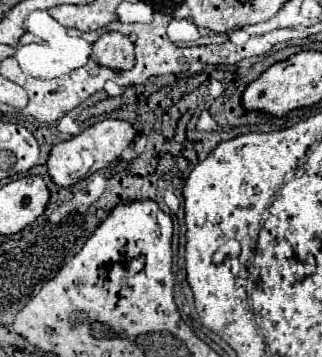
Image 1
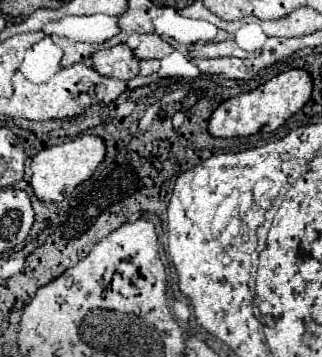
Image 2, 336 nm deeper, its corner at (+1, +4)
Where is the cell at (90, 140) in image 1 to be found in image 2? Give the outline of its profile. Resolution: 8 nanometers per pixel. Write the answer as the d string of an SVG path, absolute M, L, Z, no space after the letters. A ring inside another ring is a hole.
M76 136L64 144L38 152L32 158L32 180L30 180L36 198L42 202L62 202L66 196L72 194L72 190L78 184L86 182L94 174L96 166L104 160L104 154L106 144L96 136Z

